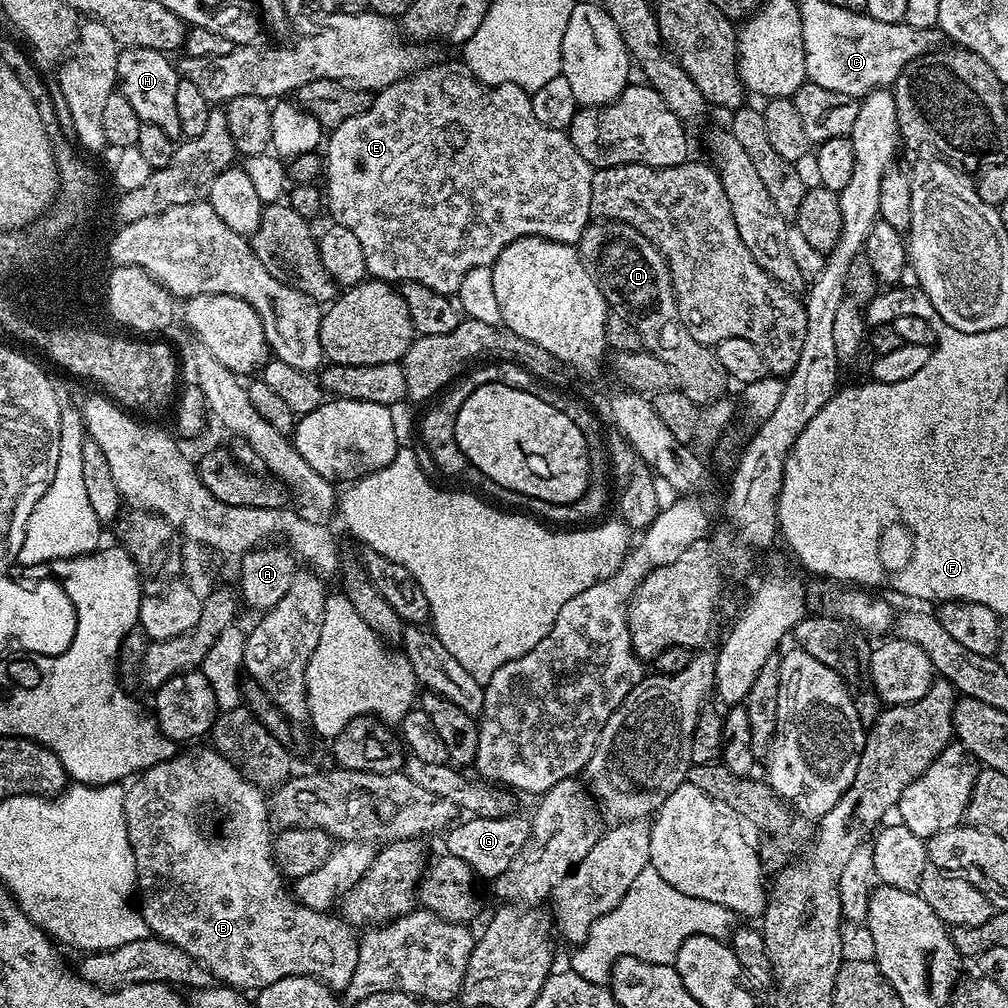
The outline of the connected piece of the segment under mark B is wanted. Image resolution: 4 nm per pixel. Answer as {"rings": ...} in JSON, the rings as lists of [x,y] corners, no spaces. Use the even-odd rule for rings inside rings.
{"rings":[[[200,746],[189,747],[192,748],[189,752],[181,751],[170,760],[143,769],[124,793],[138,907],[149,933],[186,950],[221,985],[229,988],[259,990],[270,986],[270,982],[278,982],[278,978],[315,976],[333,990],[347,989],[350,978],[354,978],[354,966],[358,966],[357,933],[352,933],[355,931],[339,915],[316,912],[293,898],[289,889],[287,892],[280,888],[282,877],[272,854],[273,829],[265,826],[256,832],[254,825],[234,818],[226,826],[226,838],[204,838],[204,828],[200,825],[204,796],[212,804],[225,804],[230,815],[248,815],[252,820],[269,811],[269,801],[259,787],[250,786],[236,765],[214,747],[196,747]],[[276,908],[280,908],[280,932],[272,928],[272,936],[252,936],[252,920],[260,920],[268,912],[276,916]]]}

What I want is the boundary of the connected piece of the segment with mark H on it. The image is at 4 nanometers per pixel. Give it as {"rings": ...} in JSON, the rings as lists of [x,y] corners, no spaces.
{"rings":[[[121,47],[118,54],[116,87],[124,95],[126,102],[130,102],[130,106],[134,106],[141,124],[158,126],[164,133],[176,138],[180,136],[176,92],[178,82],[182,77],[177,65],[171,64],[168,60],[171,59],[158,50]]]}

